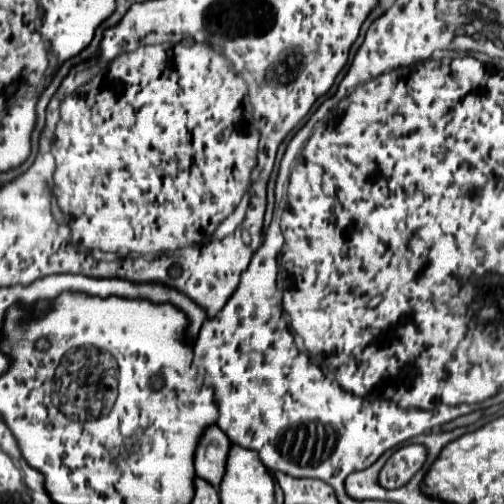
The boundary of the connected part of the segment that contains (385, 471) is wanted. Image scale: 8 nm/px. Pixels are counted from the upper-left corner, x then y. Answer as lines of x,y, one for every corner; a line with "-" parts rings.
410,444
396,450
380,472
380,484
384,488
404,486
426,462
426,448
422,444

